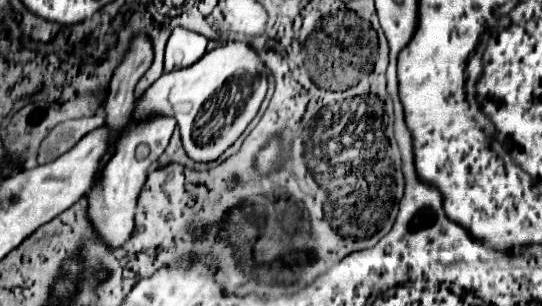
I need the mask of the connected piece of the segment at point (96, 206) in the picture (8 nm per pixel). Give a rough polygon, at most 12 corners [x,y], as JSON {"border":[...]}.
{"border":[[176,119],[132,127],[88,193],[106,247],[132,237],[134,209]]}

